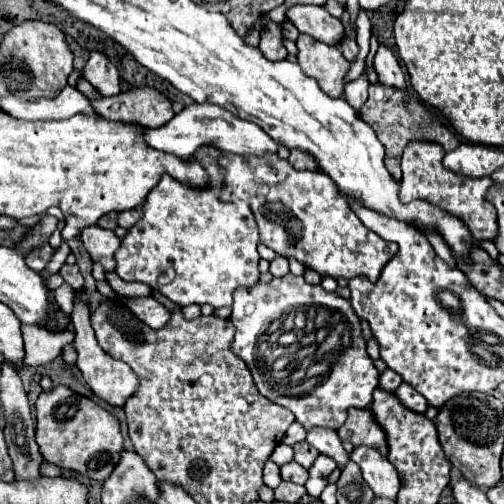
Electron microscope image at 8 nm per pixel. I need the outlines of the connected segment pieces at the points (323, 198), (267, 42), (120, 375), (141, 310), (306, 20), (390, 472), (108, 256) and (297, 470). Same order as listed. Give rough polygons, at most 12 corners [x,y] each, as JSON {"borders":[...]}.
{"borders":[[[224,153],[260,241],[322,277],[376,281],[398,251],[326,173]],[[266,23],[258,49],[268,61],[286,59],[282,23]],[[74,299],[78,369],[92,393],[122,407],[138,385],[96,341],[90,311]],[[152,295],[130,299],[128,307],[142,323],[162,329],[172,311]],[[292,5],[286,19],[326,45],[344,37],[340,19],[314,5]],[[354,447],[362,469],[374,495],[396,499],[396,467],[374,447]],[[98,225],[82,229],[80,239],[92,261],[116,269],[120,239]],[[296,461],[280,467],[282,481],[304,485],[308,471]]]}

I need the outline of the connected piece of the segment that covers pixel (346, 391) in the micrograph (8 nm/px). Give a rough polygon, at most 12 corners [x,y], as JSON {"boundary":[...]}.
{"boundary":[[288,273],[238,289],[230,349],[306,431],[370,407],[350,301]]}

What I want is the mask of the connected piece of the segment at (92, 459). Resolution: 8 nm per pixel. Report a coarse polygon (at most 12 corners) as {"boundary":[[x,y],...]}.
{"boundary":[[64,385],[36,401],[48,463],[108,479],[118,419]]}

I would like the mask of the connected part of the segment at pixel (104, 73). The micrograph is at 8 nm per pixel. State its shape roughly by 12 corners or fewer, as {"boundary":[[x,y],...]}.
{"boundary":[[92,51],[82,77],[100,93],[120,93],[118,69]]}

